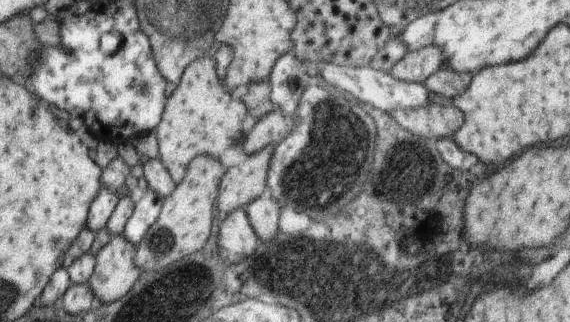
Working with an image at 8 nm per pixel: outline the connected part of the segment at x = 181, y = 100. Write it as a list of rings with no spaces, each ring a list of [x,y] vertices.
[[[208,56],[195,58],[181,75],[180,83],[167,98],[160,123],[155,132],[159,145],[160,161],[178,185],[189,163],[202,154],[218,158],[230,145],[241,144],[242,127],[247,107],[242,100],[234,100],[224,87],[217,72],[216,61]]]

